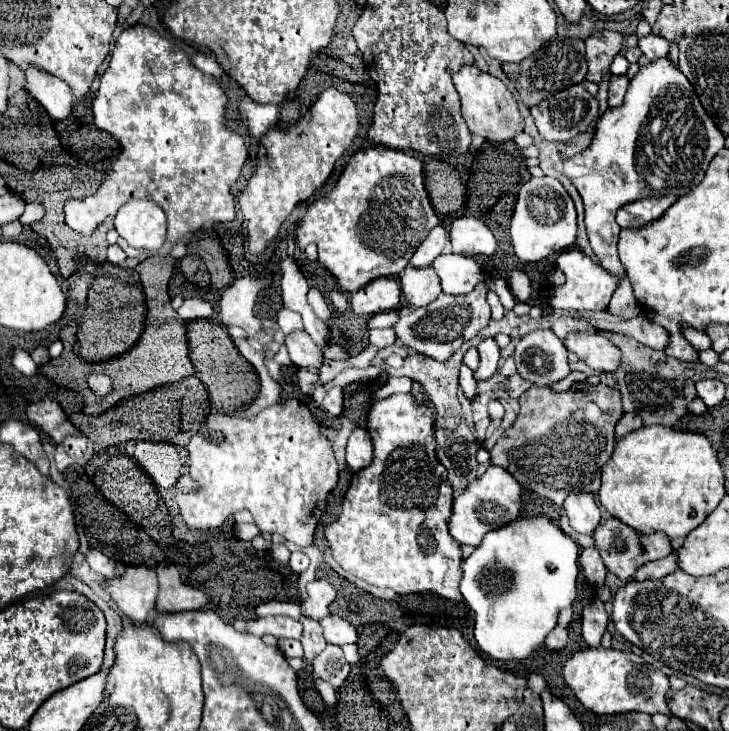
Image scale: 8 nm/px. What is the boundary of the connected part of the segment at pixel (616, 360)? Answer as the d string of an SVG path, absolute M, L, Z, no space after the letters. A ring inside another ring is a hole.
M569 333L563 345L599 373L615 371L621 363L621 351L607 337L597 333Z

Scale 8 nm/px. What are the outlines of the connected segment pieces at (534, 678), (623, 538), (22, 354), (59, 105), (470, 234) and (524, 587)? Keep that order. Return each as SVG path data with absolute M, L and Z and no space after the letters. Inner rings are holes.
M534 673L527 677L527 687L534 693L540 695L545 689L548 688L548 685L541 675Z
M615 517L603 521L595 533L593 533L593 539L595 539L595 545L603 557L603 563L605 567L609 569L609 573L617 575L621 581L629 581L633 579L635 571L643 565L643 563L649 563L649 561L655 561L655 559L663 559L667 557L673 549L671 549L671 543L669 543L669 537L665 533L653 533L653 535L643 535L627 525L623 525L621 521L617 521Z
M15 349L15 351L11 351L11 363L13 363L13 367L17 369L17 371L21 371L23 375L35 375L37 373L37 365L35 365L35 361L31 359L31 355L27 353L27 351L23 351L23 349Z
M25 69L25 91L47 111L51 119L65 119L73 107L73 93L65 81L43 71L43 69Z
M457 217L451 223L449 239L453 253L461 255L493 255L497 249L493 233L475 217Z
M547 515L517 517L505 527L499 527L483 537L479 547L461 563L463 579L459 583L465 603L475 611L475 639L483 653L493 659L525 659L535 647L543 645L547 633L557 625L557 615L565 605L575 601L577 585L577 543L567 537Z

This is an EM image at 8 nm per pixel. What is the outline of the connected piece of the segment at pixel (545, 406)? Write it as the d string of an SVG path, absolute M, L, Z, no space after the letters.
M575 383L567 391L553 391L549 387L533 385L519 397L521 411L511 429L507 429L491 451L491 463L509 471L523 487L551 499L557 507L571 493L597 493L601 485L601 469L611 457L615 445L615 425L623 415L619 391L603 383Z

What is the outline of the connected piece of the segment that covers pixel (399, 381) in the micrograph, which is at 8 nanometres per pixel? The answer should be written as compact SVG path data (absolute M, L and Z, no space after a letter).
M391 377L385 387L381 389L381 395L375 395L375 397L389 397L393 393L409 393L411 391L411 379L409 377Z

